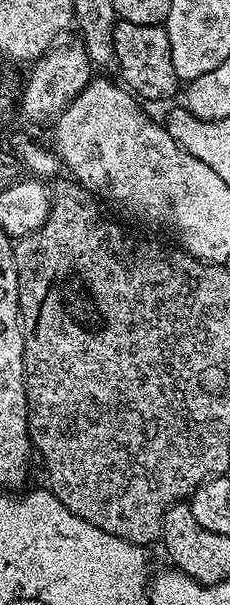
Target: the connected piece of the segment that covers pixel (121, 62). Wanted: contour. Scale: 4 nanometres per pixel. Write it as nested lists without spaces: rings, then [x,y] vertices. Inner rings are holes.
[[[117,20],[113,39],[115,68],[120,68],[119,80],[141,102],[168,101],[182,89],[180,76],[174,71],[174,59],[170,59],[170,39],[164,25],[143,25]]]

